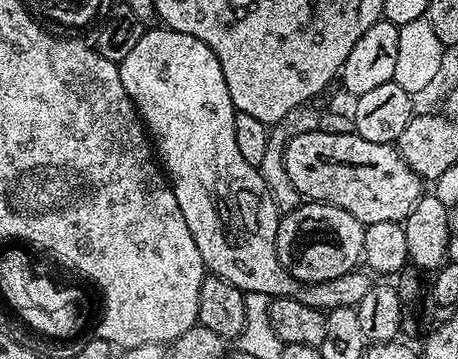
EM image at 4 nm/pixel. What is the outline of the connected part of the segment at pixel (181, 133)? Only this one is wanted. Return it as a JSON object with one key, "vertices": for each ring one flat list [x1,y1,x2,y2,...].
{"vertices":[[167,26,159,27,149,27,118,67,122,86,126,86,126,94,140,113,159,163,172,185,174,198,178,198,178,206,186,217,186,226,190,226,190,234,194,234,194,243,198,246,198,254,202,254,205,269,245,294,257,292,270,298,295,296,297,300,306,302,306,306,321,310,355,308,362,298,366,298,374,283,367,271,342,274,342,278,334,278,330,286,305,286,284,269,282,262,278,262,276,235,282,212,259,168,250,166,238,150,238,141,234,139,237,110,232,105,230,90,214,50,190,34,176,32]]}

